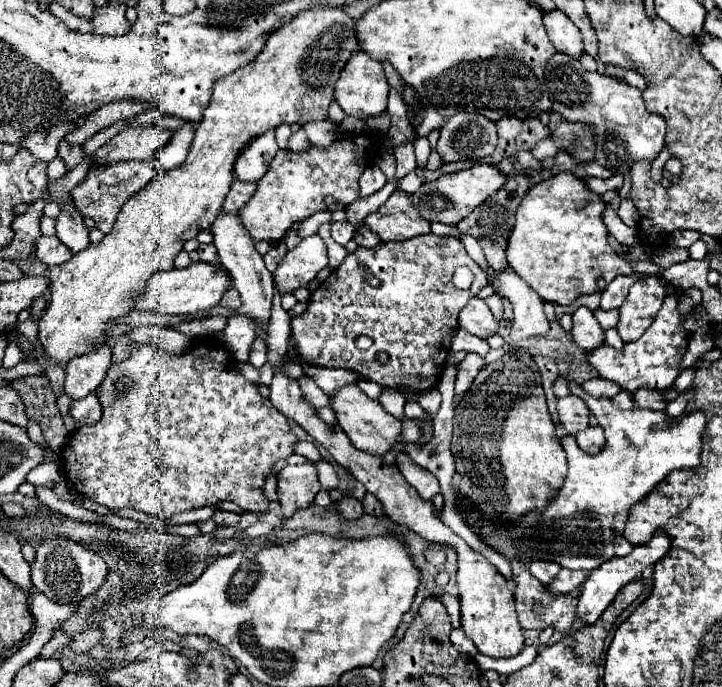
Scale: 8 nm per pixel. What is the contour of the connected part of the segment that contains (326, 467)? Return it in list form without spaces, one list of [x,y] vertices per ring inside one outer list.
[[[319,460],[319,462],[315,462],[315,468],[317,468],[317,472],[319,472],[319,480],[321,480],[321,486],[323,486],[325,490],[335,490],[335,488],[339,488],[339,476],[337,476],[335,468],[333,468],[329,462]]]

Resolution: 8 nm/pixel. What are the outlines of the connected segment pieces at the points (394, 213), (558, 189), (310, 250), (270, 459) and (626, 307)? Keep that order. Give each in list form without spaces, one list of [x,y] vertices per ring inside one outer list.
[[[397,188],[375,214],[369,214],[363,226],[375,232],[381,242],[403,242],[431,232],[429,222],[419,216],[411,196],[401,188]]]
[[[563,172],[549,180],[543,180],[537,186],[531,186],[525,198],[521,200],[515,214],[515,226],[507,240],[507,262],[509,268],[513,268],[541,296],[543,302],[567,306],[581,294],[599,292],[599,276],[605,284],[609,284],[611,278],[615,276],[631,276],[631,274],[661,276],[663,268],[657,266],[653,260],[641,260],[637,264],[629,264],[609,248],[607,228],[601,218],[605,210],[605,202],[601,202],[599,198],[601,196],[587,190],[583,180],[579,180],[571,172]]]
[[[317,234],[307,236],[293,250],[287,252],[283,262],[273,272],[275,290],[281,296],[291,294],[293,290],[307,286],[325,266],[327,266],[325,242]]]
[[[215,336],[195,338],[193,346],[183,354],[167,352],[167,350],[159,348],[157,344],[135,344],[123,362],[113,364],[107,370],[107,376],[103,378],[103,382],[99,384],[95,394],[97,394],[97,400],[103,408],[101,420],[95,426],[85,426],[85,428],[73,430],[69,436],[69,442],[61,450],[61,458],[59,458],[61,472],[65,470],[65,478],[77,490],[77,494],[81,494],[81,496],[85,496],[85,498],[89,498],[101,506],[107,506],[109,510],[133,508],[133,510],[139,510],[139,512],[145,512],[145,514],[151,514],[151,516],[157,516],[163,520],[169,520],[171,516],[185,512],[185,510],[195,510],[195,508],[201,508],[207,504],[217,504],[223,500],[229,500],[229,502],[233,502],[239,508],[249,510],[249,512],[265,512],[269,508],[269,498],[263,494],[265,478],[271,474],[277,460],[281,460],[281,458],[285,460],[287,456],[293,454],[293,446],[297,442],[297,436],[291,432],[289,420],[283,414],[279,414],[279,410],[275,410],[271,406],[269,398],[263,398],[257,392],[257,386],[239,374],[239,368],[235,364],[231,352],[227,350],[227,346],[219,338],[215,338]]]
[[[639,278],[619,308],[617,332],[623,342],[637,340],[643,332],[643,324],[651,324],[665,298],[665,286],[659,278]]]

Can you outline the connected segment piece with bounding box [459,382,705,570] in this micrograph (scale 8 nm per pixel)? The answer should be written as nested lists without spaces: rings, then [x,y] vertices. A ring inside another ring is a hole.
[[[571,382],[569,388],[571,394],[579,396],[589,406],[591,414],[605,430],[607,446],[601,450],[601,456],[585,456],[585,452],[579,450],[575,436],[567,435],[561,440],[569,472],[557,496],[539,512],[541,518],[535,518],[533,510],[517,520],[503,520],[499,516],[487,518],[469,498],[461,498],[459,506],[477,522],[475,532],[479,538],[491,550],[509,560],[549,560],[569,570],[595,570],[615,556],[613,544],[625,530],[629,508],[645,498],[671,470],[695,468],[701,462],[699,456],[705,416],[701,412],[693,412],[689,416],[669,420],[665,412],[641,408],[623,412],[611,406],[611,398],[607,396],[595,398],[575,382]],[[575,514],[593,514],[595,520],[561,520]]]

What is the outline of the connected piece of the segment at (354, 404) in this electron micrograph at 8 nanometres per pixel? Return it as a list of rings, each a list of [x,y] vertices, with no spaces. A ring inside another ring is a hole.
[[[357,384],[341,386],[339,390],[335,390],[335,394],[329,396],[329,402],[335,412],[337,424],[343,428],[343,432],[349,436],[349,440],[355,448],[369,452],[369,454],[385,456],[397,442],[399,432],[401,432],[401,420],[397,420],[389,412],[385,412],[377,400],[367,398],[367,394]]]

